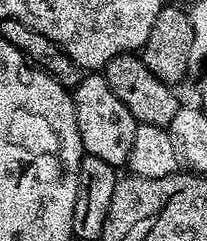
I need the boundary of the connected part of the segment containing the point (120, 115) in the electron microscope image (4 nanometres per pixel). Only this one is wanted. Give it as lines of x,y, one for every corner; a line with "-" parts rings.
88,73
72,91
72,100
76,106
76,120
78,121
78,133
82,137
85,155
102,157
110,166
117,169
123,168
130,157
130,145
134,145
134,133
136,132
136,119
114,97
114,89
105,81
103,74

